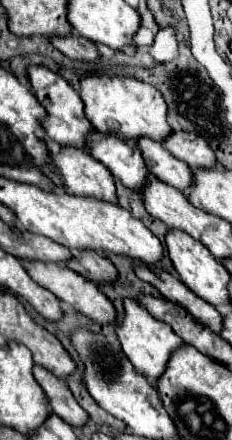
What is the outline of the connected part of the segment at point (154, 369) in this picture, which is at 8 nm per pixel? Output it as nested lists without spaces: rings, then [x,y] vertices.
[[[124,299],[124,319],[116,323],[116,335],[122,343],[124,353],[134,363],[136,371],[142,371],[148,381],[154,385],[158,377],[164,373],[166,363],[170,359],[170,353],[182,345],[182,339],[172,331],[170,325],[154,319],[142,305],[138,305],[134,299]]]

